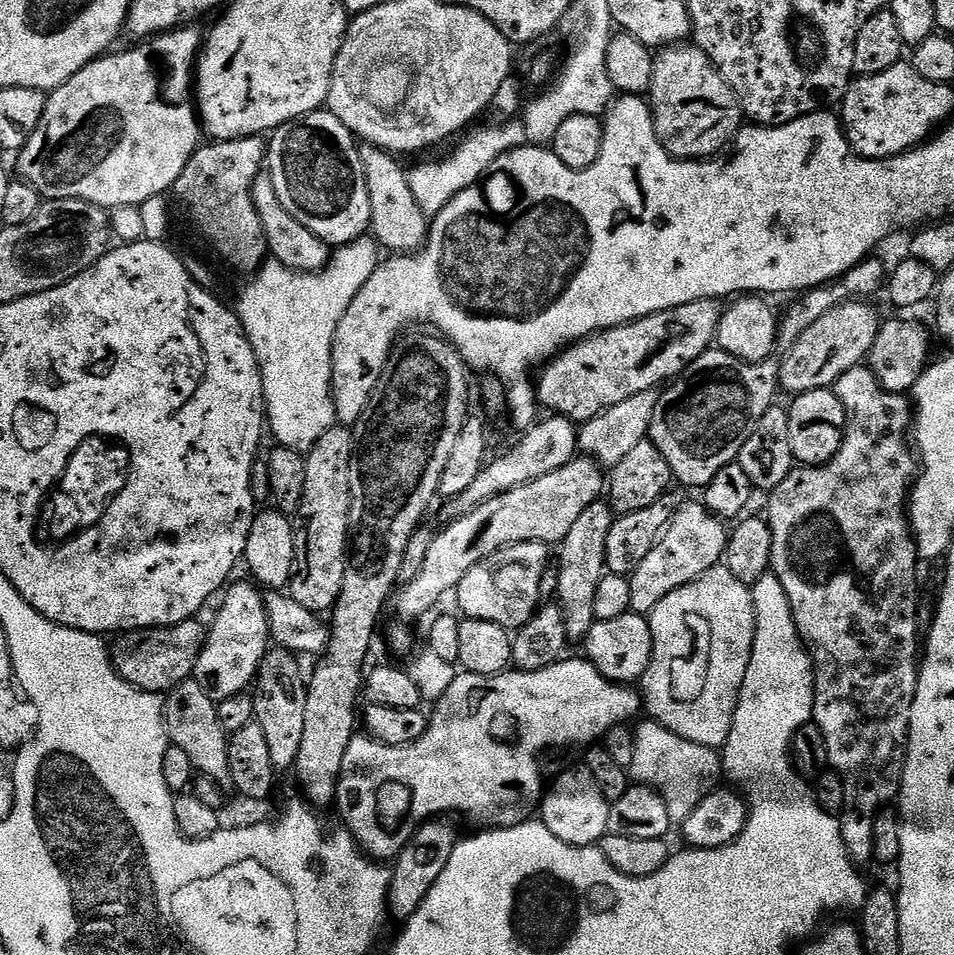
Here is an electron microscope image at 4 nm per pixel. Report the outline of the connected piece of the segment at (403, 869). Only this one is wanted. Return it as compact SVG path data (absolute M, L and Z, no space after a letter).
M433 818L426 821L408 839L408 845L400 855L395 857L390 868L392 881L388 883L386 908L391 915L393 912L400 922L407 922L418 911L426 894L434 890L434 882L438 882L442 870L446 870L446 862L450 862L450 854L454 854L457 844L462 839L462 833L456 829L455 822L457 823L452 818Z

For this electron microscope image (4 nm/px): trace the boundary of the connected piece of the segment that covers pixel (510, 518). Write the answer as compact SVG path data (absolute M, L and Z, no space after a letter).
M574 458L566 466L562 466L558 470L554 470L550 474L542 474L542 478L534 478L530 482L526 482L522 486L518 486L514 490L510 490L506 494L498 494L494 498L483 500L483 502L480 503L477 508L471 508L468 512L459 513L459 515L457 515L455 518L452 518L456 520L450 521L440 533L437 531L435 535L433 535L432 541L430 542L430 550L428 550L426 553L426 560L422 564L421 572L418 573L412 581L408 583L401 583L399 587L397 587L394 593L394 604L396 600L396 612L398 615L400 615L397 617L404 622L413 622L412 620L418 619L419 616L426 615L427 612L430 611L431 608L434 607L435 604L447 594L447 592L449 595L449 593L459 586L459 584L462 582L462 578L466 578L466 574L470 574L470 570L474 570L474 566L478 566L478 562L482 562L486 558L490 558L495 552L501 552L502 549L509 548L515 544L526 544L529 542L534 544L547 544L549 546L559 545L560 541L566 538L566 534L570 534L570 530L574 527L574 521L582 514L582 510L586 510L586 506L597 503L597 501L601 499L605 488L606 476L602 471L601 465L597 464L596 461L591 458Z

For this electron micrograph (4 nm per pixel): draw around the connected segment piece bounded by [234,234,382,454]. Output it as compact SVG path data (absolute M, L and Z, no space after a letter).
M365 234L354 242L339 245L331 253L328 265L321 272L295 272L282 262L274 259L264 261L259 272L244 288L240 296L240 305L234 311L240 317L240 325L244 328L246 338L256 355L260 367L260 377L264 387L264 403L266 405L266 424L270 436L282 448L306 454L337 423L336 407L332 397L332 347L338 326L358 290L374 274L374 270L382 262L382 249L371 235Z

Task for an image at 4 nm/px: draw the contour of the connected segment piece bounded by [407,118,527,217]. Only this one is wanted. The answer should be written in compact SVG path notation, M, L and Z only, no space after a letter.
M512 118L500 123L504 124L496 124L493 128L480 128L477 132L469 131L463 137L465 140L441 160L428 160L425 164L416 164L407 169L410 190L418 206L422 206L422 210L429 217L437 216L462 190L477 187L485 173L491 169L492 163L502 154L527 145L526 131L519 119Z

